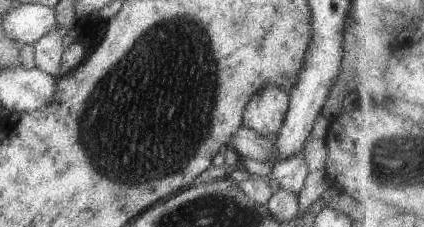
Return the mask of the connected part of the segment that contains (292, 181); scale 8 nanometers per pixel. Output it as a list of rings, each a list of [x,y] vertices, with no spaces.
[[[304,148],[295,152],[290,158],[274,165],[269,176],[273,176],[280,187],[291,190],[297,195],[304,188],[309,172],[304,159]]]

